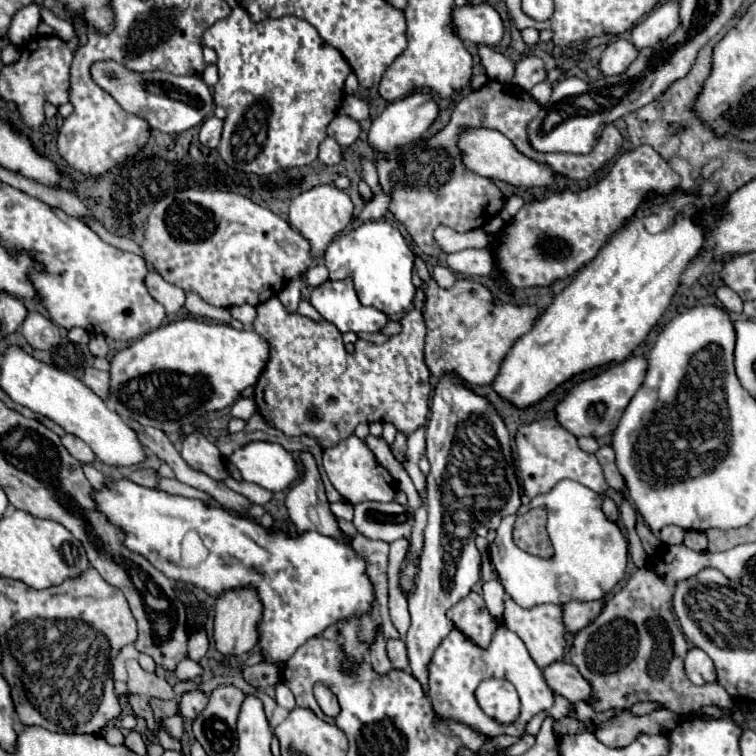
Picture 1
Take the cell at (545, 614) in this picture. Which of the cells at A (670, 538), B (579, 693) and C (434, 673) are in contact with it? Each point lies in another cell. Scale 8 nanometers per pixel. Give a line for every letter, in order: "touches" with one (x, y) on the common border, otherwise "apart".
A: apart
B: touches (552, 663)
C: touches (523, 643)

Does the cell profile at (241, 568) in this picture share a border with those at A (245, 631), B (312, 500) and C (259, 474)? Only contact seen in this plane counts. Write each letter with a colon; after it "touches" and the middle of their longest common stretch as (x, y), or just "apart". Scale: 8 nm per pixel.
A: touches (259, 601)
B: touches (319, 533)
C: apart

